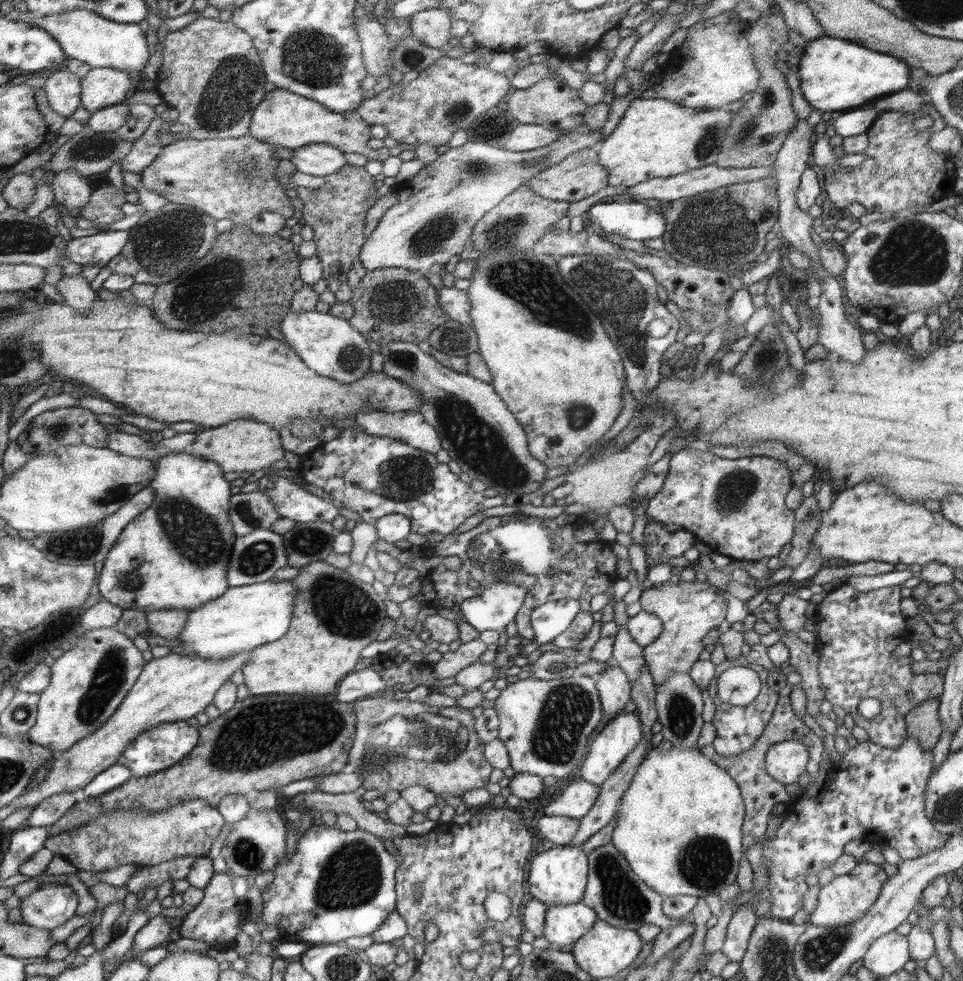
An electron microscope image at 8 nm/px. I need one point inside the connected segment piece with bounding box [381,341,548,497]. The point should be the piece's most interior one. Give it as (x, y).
(482, 436)

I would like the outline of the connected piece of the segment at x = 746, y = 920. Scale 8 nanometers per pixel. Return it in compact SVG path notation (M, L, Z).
M751 902L734 911L727 926L726 940L719 950L730 958L730 962L740 962L746 954L757 920L756 910L751 908Z

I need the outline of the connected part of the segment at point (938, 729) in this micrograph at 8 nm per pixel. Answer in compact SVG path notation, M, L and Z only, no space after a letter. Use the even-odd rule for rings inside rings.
M930 698L918 707L908 712L906 716L907 732L918 739L921 748L932 750L943 731L943 722L940 721L939 708L941 700Z

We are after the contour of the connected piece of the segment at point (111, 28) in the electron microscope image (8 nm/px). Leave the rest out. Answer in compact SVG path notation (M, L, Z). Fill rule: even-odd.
M23 2L23 6L16 10L20 14L20 21L46 30L56 42L60 43L68 58L85 62L91 68L116 68L140 78L151 57L146 34L138 24L114 22L112 19L102 17L96 11L86 9L40 17L32 15Z

